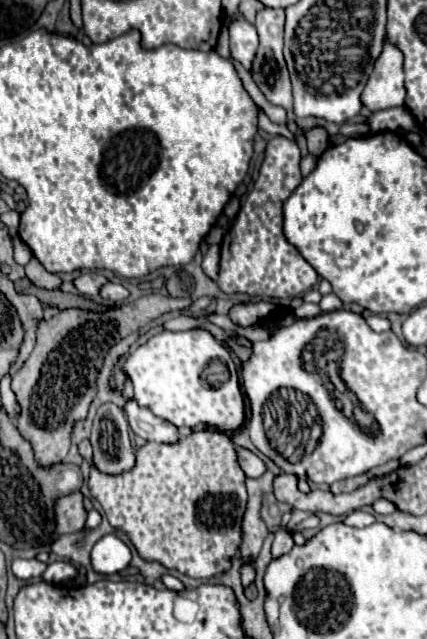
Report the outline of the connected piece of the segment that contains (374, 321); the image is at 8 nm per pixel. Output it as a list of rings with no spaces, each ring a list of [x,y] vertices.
[[[370,314],[366,318],[368,326],[374,330],[374,332],[384,332],[384,330],[390,330],[390,322],[384,318],[384,316],[376,316],[376,314]]]

